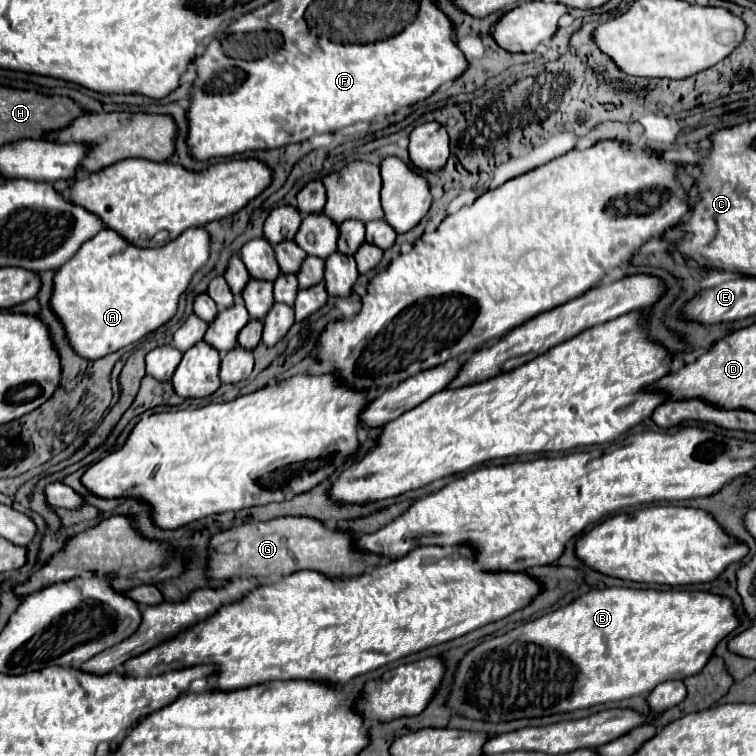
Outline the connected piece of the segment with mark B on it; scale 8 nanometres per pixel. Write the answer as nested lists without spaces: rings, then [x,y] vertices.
[[[605,588],[583,594],[565,608],[527,622],[503,636],[473,648],[463,662],[447,706],[453,714],[489,722],[537,718],[571,712],[593,704],[615,702],[649,694],[665,680],[683,680],[699,672],[713,656],[717,644],[741,624],[733,600],[705,590],[655,590],[655,588]]]

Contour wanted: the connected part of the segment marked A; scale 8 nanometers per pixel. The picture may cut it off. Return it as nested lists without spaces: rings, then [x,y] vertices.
[[[105,228],[57,270],[51,308],[65,324],[69,342],[79,356],[97,360],[169,322],[181,294],[209,256],[211,236],[205,228],[189,228],[159,248],[139,248],[119,232]]]

